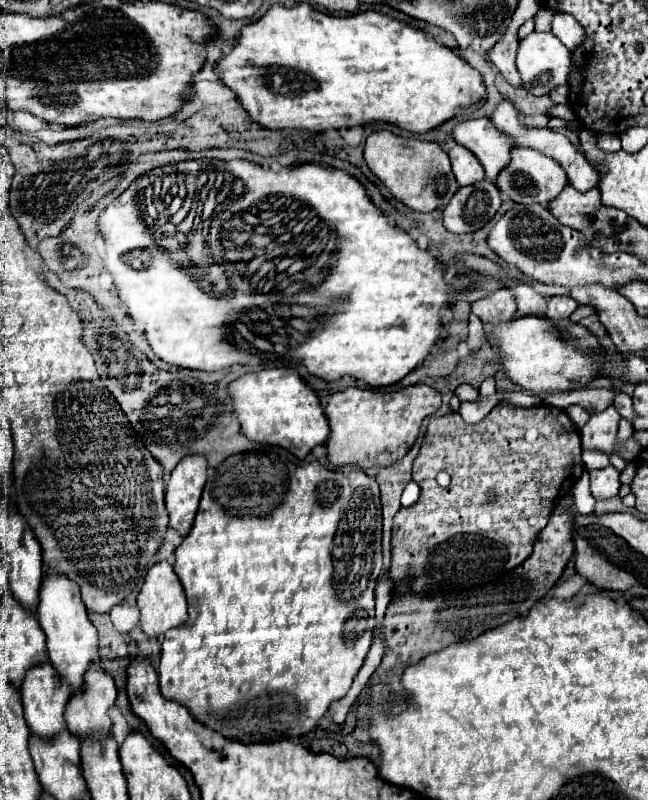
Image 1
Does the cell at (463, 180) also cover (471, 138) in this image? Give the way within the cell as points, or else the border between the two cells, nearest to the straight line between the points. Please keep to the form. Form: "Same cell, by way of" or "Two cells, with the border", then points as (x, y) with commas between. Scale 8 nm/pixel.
Two cells, with the border (452, 143), (465, 146), (478, 158), (480, 164), (484, 167), (485, 177)

